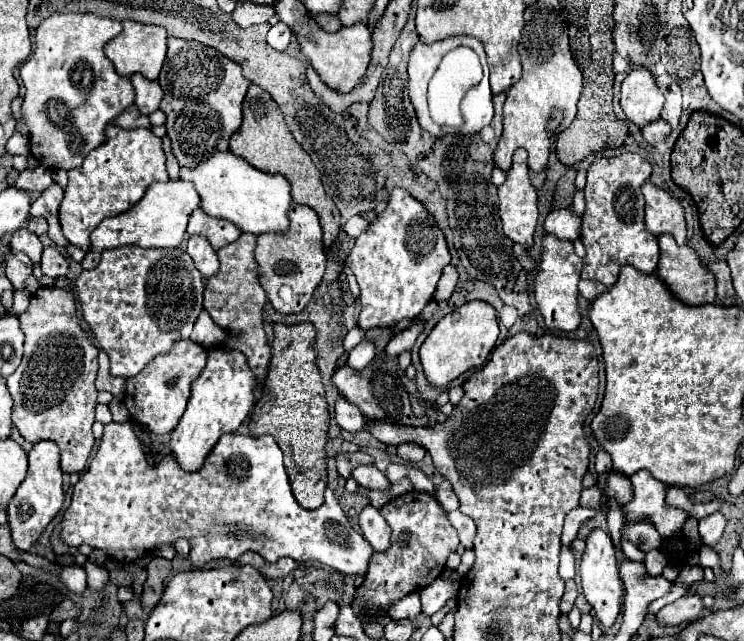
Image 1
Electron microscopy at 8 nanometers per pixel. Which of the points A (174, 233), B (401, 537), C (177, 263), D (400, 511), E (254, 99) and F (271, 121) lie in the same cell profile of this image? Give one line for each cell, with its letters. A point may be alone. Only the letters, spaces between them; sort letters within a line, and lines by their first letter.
A
B D
C
E F

